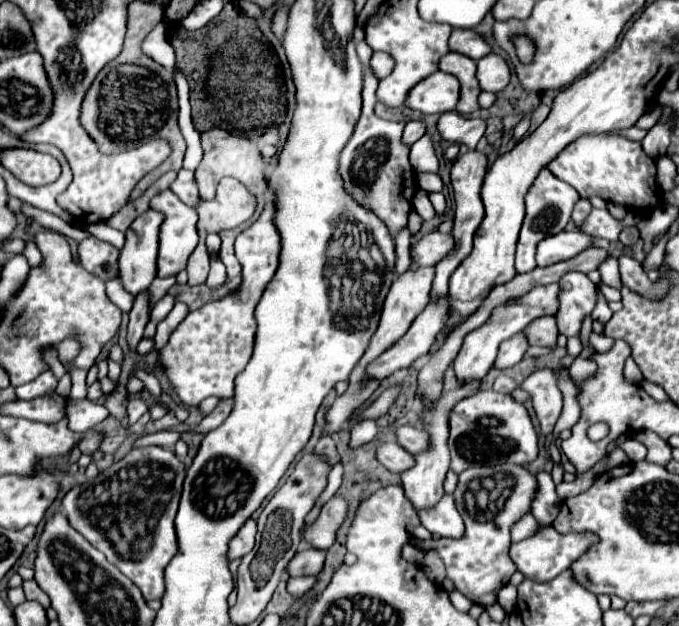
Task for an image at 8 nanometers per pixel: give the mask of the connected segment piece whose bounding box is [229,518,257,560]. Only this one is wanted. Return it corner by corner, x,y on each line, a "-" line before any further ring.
249,518
243,528
239,530
239,534
231,540
229,544
229,558
235,560
235,558
241,558
245,556
249,550
253,550
253,544
255,544
255,532
257,532
257,522
253,518

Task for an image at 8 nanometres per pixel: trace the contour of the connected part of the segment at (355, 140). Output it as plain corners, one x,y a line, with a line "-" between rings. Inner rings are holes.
364,39
355,43
357,55
364,67
364,83
362,90
361,118
355,126
355,132
351,140
345,144
339,160
339,174
343,178
345,192
359,202
365,210
373,212
377,218
381,218
387,228
391,230
391,236
395,238
403,228
407,228
409,212
413,210
413,196
417,186
415,172
409,164
409,144
405,144
403,138
403,122
389,122
375,116
373,108
377,104
376,90
379,80
369,68
369,60
373,50

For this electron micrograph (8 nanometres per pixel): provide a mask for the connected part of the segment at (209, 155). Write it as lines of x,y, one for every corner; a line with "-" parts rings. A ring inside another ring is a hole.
211,128
209,132
201,134
203,150
205,156
195,170
195,182
199,186
199,196
215,196
215,188
223,176
233,176
241,180
257,198
259,198
259,210
265,204
265,192
267,192
267,160
261,156
261,150
255,142
251,142
247,137
229,134
223,128

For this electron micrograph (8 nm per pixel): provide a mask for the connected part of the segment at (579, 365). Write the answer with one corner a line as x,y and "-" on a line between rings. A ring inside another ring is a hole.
583,352
579,358
573,360
573,364
569,366
569,374
571,378
581,384
585,382
585,378
589,378
589,374
593,374
593,370
597,370
597,366
593,366
593,362
589,362
591,354
589,352

